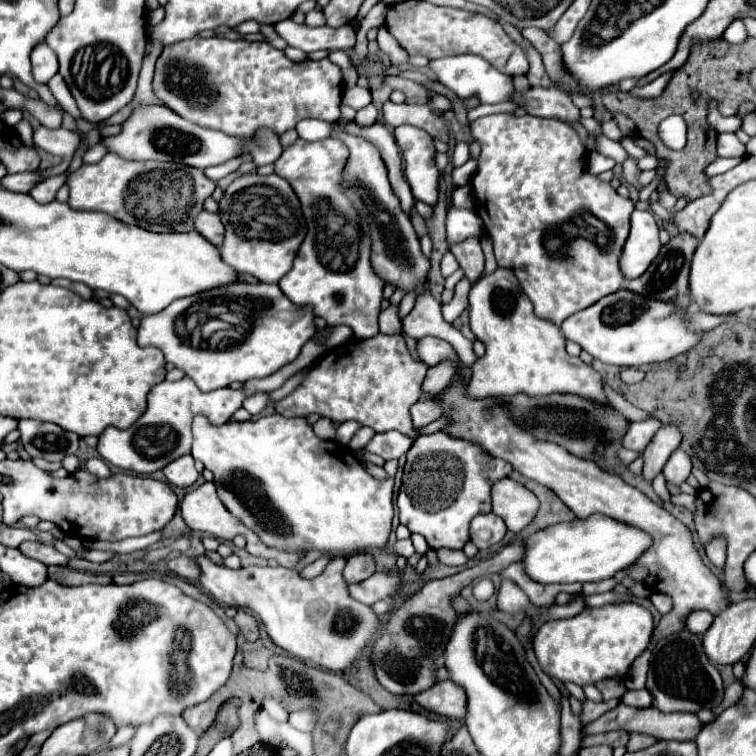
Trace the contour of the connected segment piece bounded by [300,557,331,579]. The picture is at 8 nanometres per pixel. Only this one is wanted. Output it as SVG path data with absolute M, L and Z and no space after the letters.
M320 557L313 563L307 565L301 572L300 576L305 579L311 579L321 574L325 567L328 565L331 558Z

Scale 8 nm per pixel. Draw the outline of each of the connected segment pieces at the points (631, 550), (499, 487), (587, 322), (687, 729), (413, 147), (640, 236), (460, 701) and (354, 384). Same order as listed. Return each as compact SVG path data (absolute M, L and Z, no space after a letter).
M591 515L587 519L575 519L571 523L549 525L523 541L523 569L537 583L585 583L613 577L617 571L635 563L637 557L651 545L651 537L645 531L629 527L625 523L607 519L605 515Z
M509 477L499 479L499 483L491 487L491 499L493 513L499 515L513 533L525 529L539 511L537 497Z
M619 289L595 305L567 317L561 323L561 333L567 341L579 343L581 349L595 359L621 367L637 367L643 363L673 359L675 355L691 349L701 339L701 333L687 329L683 313L677 313L671 303L645 299L627 289Z
M617 705L613 711L607 711L601 715L597 721L591 721L583 727L583 735L595 735L595 733L607 733L607 731L627 731L627 733L645 733L653 735L657 739L677 739L677 741L687 741L695 739L697 733L701 731L703 723L695 715L685 715L685 713L663 713L657 711L655 707L647 709L635 709L627 705Z
M399 125L393 135L401 149L403 171L413 197L434 206L439 201L439 169L435 165L433 139L413 125Z
M635 209L631 215L631 233L623 247L621 271L627 279L637 279L659 255L659 227L651 211Z
M439 681L433 687L415 695L415 701L435 715L447 717L451 721L459 721L465 717L465 693L461 687L451 681Z
M377 333L369 339L349 341L323 355L307 371L301 385L275 403L275 413L283 417L307 417L309 413L317 413L335 423L357 421L371 427L375 433L397 429L417 439L419 429L411 421L410 408L421 397L425 373L427 365L409 355L403 335Z

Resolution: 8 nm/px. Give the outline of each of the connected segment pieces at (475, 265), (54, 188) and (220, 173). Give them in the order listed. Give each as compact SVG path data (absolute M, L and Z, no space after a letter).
M469 237L461 243L449 245L449 251L457 257L459 265L465 271L465 277L469 277L471 283L475 283L481 277L483 271L483 251L477 237Z
M57 175L51 179L45 179L31 190L30 195L39 203L49 203L55 199L55 193L58 192L59 187L65 183L67 175Z
M229 159L229 163L221 163L221 165L215 165L215 167L209 167L205 169L205 175L213 181L219 181L223 177L227 177L229 173L237 171L237 167L243 163L243 159Z

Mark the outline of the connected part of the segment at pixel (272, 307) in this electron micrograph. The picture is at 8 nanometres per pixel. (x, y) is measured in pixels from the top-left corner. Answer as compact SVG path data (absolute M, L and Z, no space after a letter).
M237 281L233 295L237 297L249 297L249 299L259 299L259 301L271 301L263 315L257 315L251 331L247 331L243 335L243 339L233 345L231 349L195 349L189 347L185 343L181 343L181 339L175 333L175 319L177 315L181 315L181 311L187 311L191 307L191 303L195 303L195 297L185 297L185 299L177 299L173 301L167 309L155 313L155 315L147 315L141 319L139 329L137 329L137 343L141 347L153 345L157 349L163 351L165 359L169 363L173 363L175 367L183 369L185 375L191 377L197 387L201 391L213 391L219 387L227 387L229 383L245 382L253 377L267 377L271 373L275 373L279 367L291 363L301 347L311 339L311 335L315 333L314 314L309 307L297 307L291 305L291 301L282 293L277 284L259 283L249 285L246 281Z

